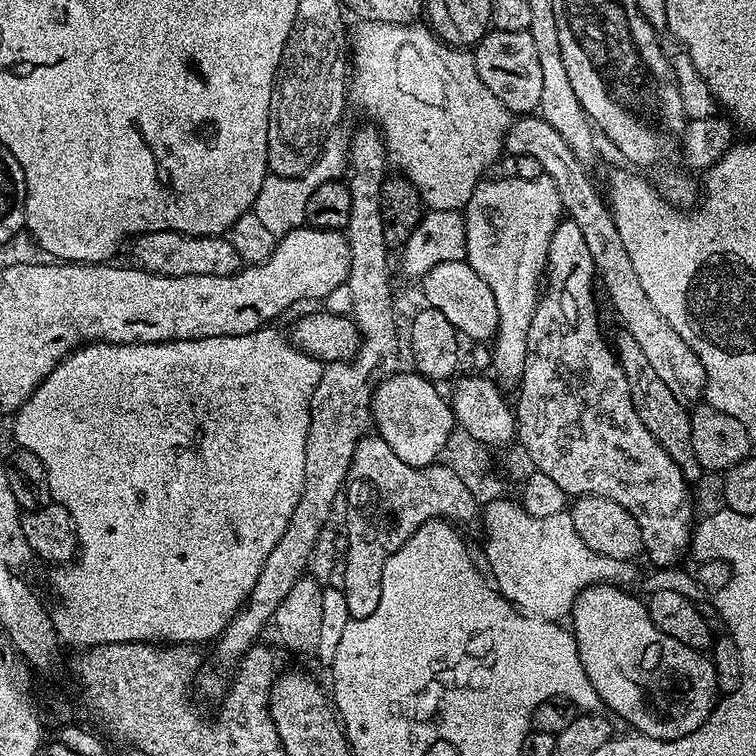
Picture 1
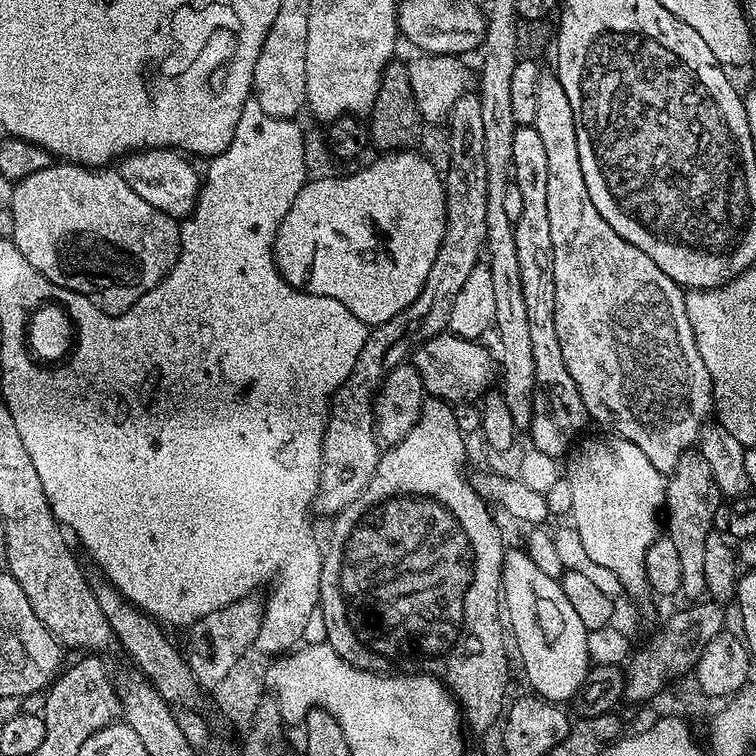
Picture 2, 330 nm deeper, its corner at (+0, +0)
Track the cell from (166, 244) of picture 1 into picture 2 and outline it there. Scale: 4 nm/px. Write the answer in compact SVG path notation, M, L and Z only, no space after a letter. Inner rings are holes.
M54 162L26 178L15 181L12 192L12 232L14 246L54 286L82 294L96 308L109 316L118 316L142 294L154 290L158 282L176 265L180 257L180 224L173 217L154 210L150 202L138 198L111 167L101 170L85 168L82 164Z

